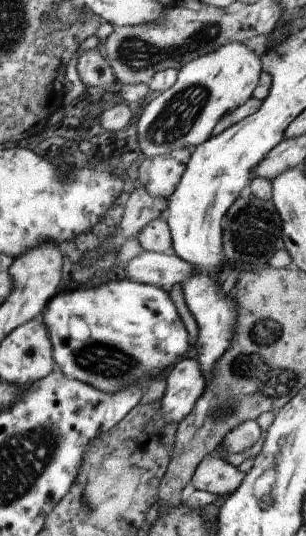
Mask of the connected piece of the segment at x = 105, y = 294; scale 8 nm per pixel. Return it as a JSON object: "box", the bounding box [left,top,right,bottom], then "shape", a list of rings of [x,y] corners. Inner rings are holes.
{"box":[41,278,192,393],"shape":[[[125,278],[101,284],[97,288],[63,286],[42,311],[41,318],[52,341],[56,368],[69,379],[79,380],[107,393],[115,393],[134,385],[145,387],[145,393],[150,381],[169,371],[181,358],[185,358],[192,343],[167,290]]]}

